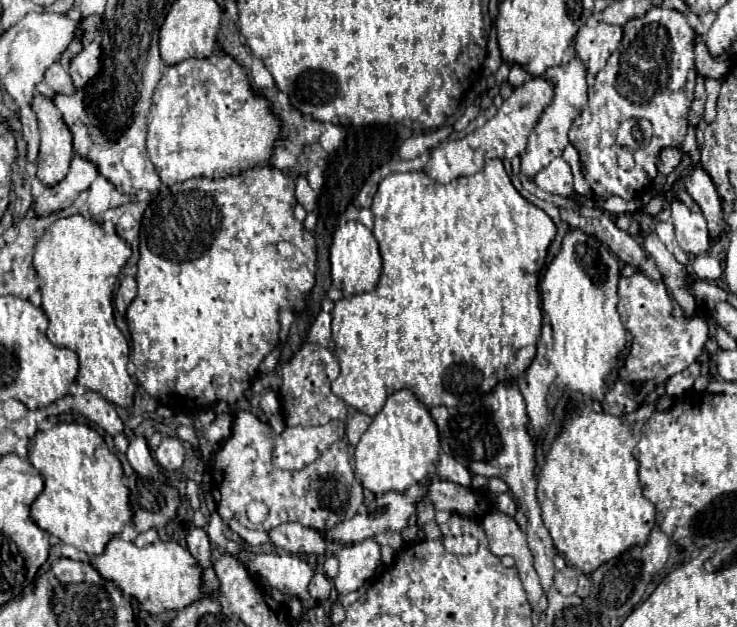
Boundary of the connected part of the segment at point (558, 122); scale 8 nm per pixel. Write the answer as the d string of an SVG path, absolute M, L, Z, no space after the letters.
M576 56L570 58L568 64L558 66L558 68L550 68L544 74L546 80L554 82L554 98L552 104L542 112L540 120L536 122L530 138L528 138L528 148L524 152L524 156L520 156L520 166L522 172L532 178L536 172L540 172L544 166L550 164L552 158L560 156L564 146L568 144L568 130L572 126L572 122L584 112L584 108L588 106L588 86L586 86L586 72L580 66L580 60Z

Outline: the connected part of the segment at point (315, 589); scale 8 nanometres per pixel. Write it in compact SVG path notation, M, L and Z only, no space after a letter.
M318 572L318 574L312 576L312 584L308 584L308 592L310 592L310 596L312 596L314 600L318 600L318 602L328 600L330 590L332 590L332 584L330 584L330 580L328 580L326 574Z

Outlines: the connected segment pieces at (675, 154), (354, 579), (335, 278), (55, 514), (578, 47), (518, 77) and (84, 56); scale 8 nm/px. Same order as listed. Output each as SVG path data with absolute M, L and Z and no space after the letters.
M674 148L662 150L660 156L658 156L658 172L668 176L674 170L674 166L680 162L680 156L682 156L680 150L674 150Z
M368 538L358 544L346 544L336 554L338 558L338 574L334 576L334 588L338 594L356 592L364 586L366 580L372 578L374 570L380 564L380 546Z
M346 222L342 224L332 240L330 248L330 274L332 274L332 286L344 292L346 296L350 294L360 294L360 292L370 292L376 288L380 280L380 252L378 252L378 242L374 240L372 232L362 226L360 222Z
M60 422L52 430L40 430L32 438L28 462L36 468L36 472L40 472L40 476L44 480L44 488L42 488L40 496L36 496L36 500L30 506L30 518L40 530L56 536L60 542L70 544L70 546L86 552L88 556L100 556L106 542L110 538L118 536L122 532L122 528L132 522L129 490L122 481L124 477L122 476L122 464L118 462L116 456L110 454L104 440L100 438L100 434L94 428L76 424L76 422L70 422L70 424Z
M590 16L574 38L574 52L582 60L586 70L596 76L596 72L606 66L608 56L618 48L620 38L622 28L600 24L600 20Z
M512 66L510 68L510 76L508 76L508 82L512 84L512 86L520 86L520 84L524 84L526 80L530 80L532 76L528 74L528 72L524 72L520 66Z
M88 42L84 48L70 60L68 74L76 90L84 90L100 74L100 44Z

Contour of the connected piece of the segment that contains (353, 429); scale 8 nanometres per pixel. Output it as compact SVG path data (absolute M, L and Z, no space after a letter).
M356 412L352 418L348 418L344 422L344 426L346 426L346 438L348 438L348 442L352 446L358 444L360 436L366 432L366 428L370 426L370 422L372 422L372 418L366 416L366 414L360 414L360 412Z

